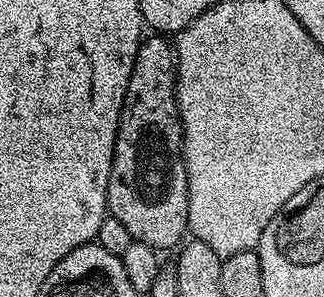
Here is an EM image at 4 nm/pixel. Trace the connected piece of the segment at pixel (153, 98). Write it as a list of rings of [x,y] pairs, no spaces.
[[[166,36],[143,37],[136,52],[136,64],[132,64],[132,76],[128,76],[128,92],[124,96],[108,180],[106,208],[109,217],[120,220],[120,224],[128,228],[135,242],[148,244],[159,252],[173,251],[188,234],[188,180],[186,162],[182,159],[182,114],[178,111],[177,87],[178,56],[174,53],[174,42]]]

